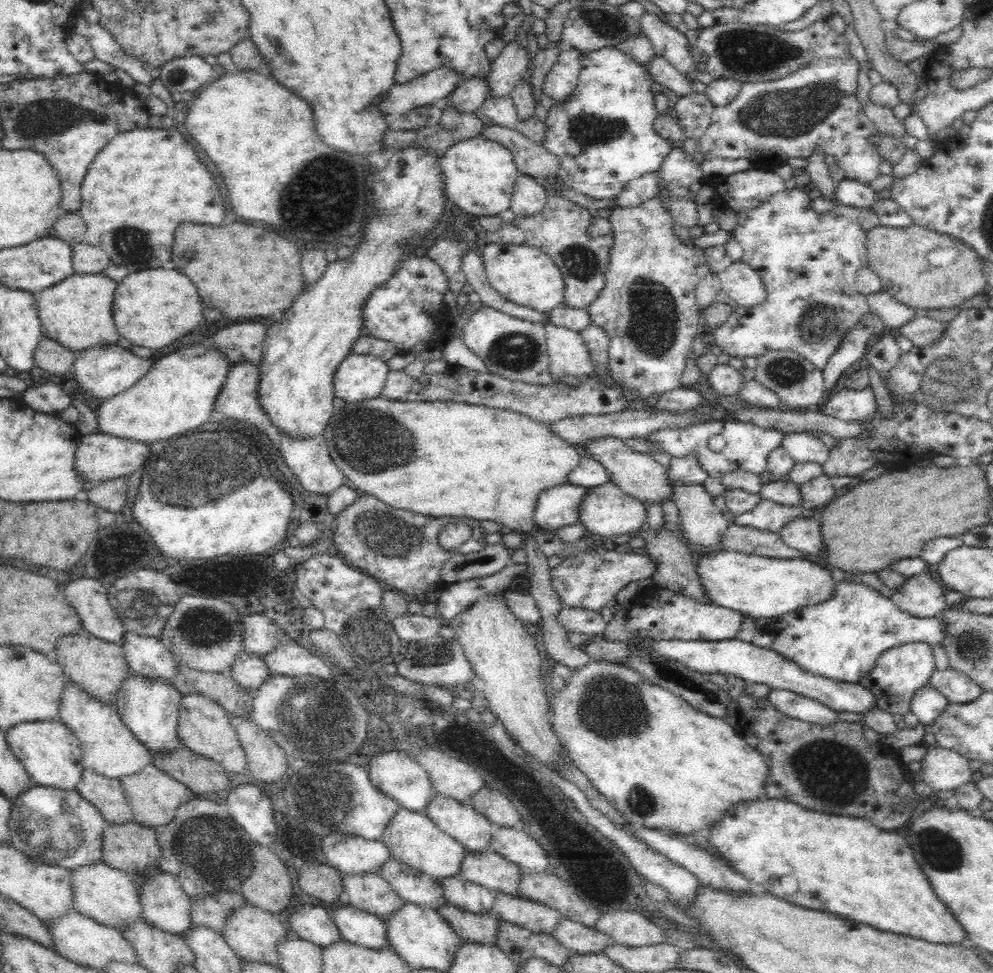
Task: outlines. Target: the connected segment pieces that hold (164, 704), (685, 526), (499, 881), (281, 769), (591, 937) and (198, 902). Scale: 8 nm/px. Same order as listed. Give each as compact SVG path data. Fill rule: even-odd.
M130 674L116 693L114 708L118 710L121 721L132 731L132 735L148 749L150 756L165 755L182 747L177 733L182 696L173 683L164 679L148 679Z
M674 484L673 500L678 507L680 530L692 545L722 549L725 530L730 526L723 513L713 504L709 485Z
M494 850L487 853L467 853L460 872L465 881L480 885L494 894L502 892L518 895L522 876L519 867Z
M229 715L229 721L243 746L248 772L260 782L276 782L286 773L291 759L266 731L250 718Z
M561 917L552 932L553 937L574 955L602 953L615 940L595 927L587 927L568 918Z
M216 892L214 896L198 897L191 900L191 921L221 934L231 912L246 903L241 892Z

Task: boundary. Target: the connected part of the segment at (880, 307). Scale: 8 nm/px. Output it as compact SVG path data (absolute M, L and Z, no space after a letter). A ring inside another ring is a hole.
M882 290L865 295L871 313L882 321L885 327L896 328L906 324L916 316L916 309L898 302L893 296Z

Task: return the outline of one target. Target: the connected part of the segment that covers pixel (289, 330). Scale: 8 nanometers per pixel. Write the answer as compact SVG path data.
M416 146L396 152L383 170L374 170L373 178L372 192L376 198L374 204L378 214L363 226L359 235L362 240L360 246L349 259L331 262L320 279L304 288L294 304L284 310L284 316L267 328L262 342L264 353L257 364L260 378L256 384L256 403L260 403L264 415L268 415L270 423L278 432L290 435L292 439L324 435L328 420L335 411L332 407L332 398L335 396L332 376L341 360L351 353L354 340L360 336L363 327L360 308L364 300L374 289L392 278L401 259L420 253L418 247L422 246L424 236L428 230L432 230L438 218L442 218L442 212L447 210L449 204L444 195L444 175L438 166L438 155Z

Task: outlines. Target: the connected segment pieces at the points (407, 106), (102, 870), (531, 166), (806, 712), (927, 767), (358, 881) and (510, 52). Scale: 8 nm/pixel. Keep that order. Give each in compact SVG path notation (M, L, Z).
M438 68L438 70L426 72L426 74L410 80L410 82L406 84L395 84L395 86L392 86L392 88L386 92L386 96L380 98L380 102L376 104L376 107L378 107L380 113L384 113L384 116L393 114L399 117L409 110L440 102L460 84L460 80L461 76L454 70L450 68Z
M100 861L72 873L75 910L84 917L120 930L143 919L138 883L127 872L110 868Z
M483 124L479 137L498 142L510 153L516 163L516 168L524 175L547 177L557 174L560 168L559 158L544 148L542 143L536 143L514 129L503 126Z
M772 689L766 695L770 705L790 718L814 724L834 724L836 712L818 701L797 695L789 690Z
M929 746L920 762L920 778L934 792L954 790L973 780L969 760L953 750Z
M378 873L344 875L342 884L344 894L348 895L348 904L383 919L398 912L405 903Z
M515 42L506 44L498 58L491 63L488 82L488 97L503 97L511 94L528 71L528 52Z

